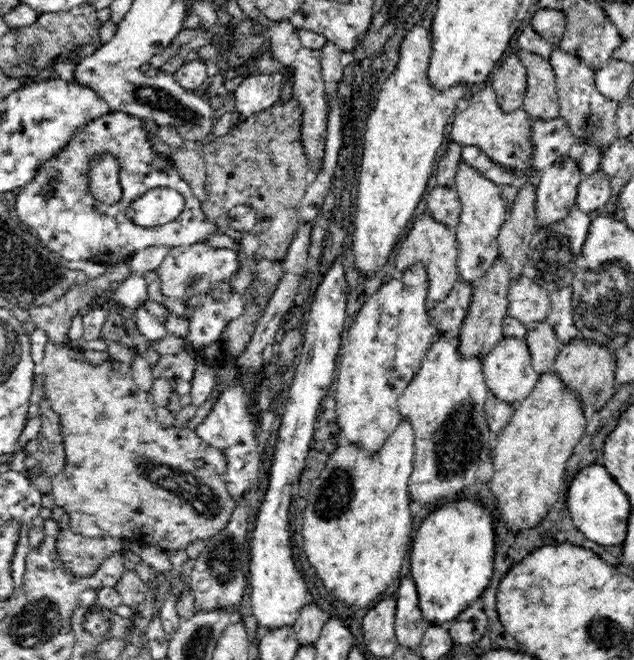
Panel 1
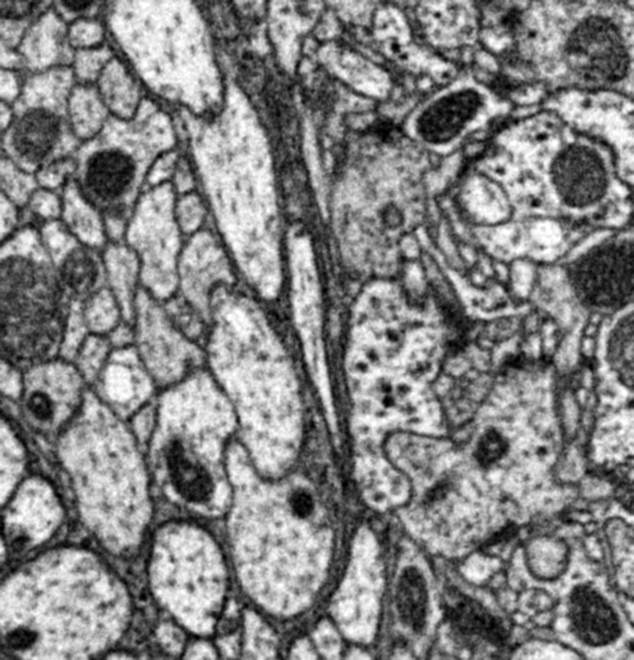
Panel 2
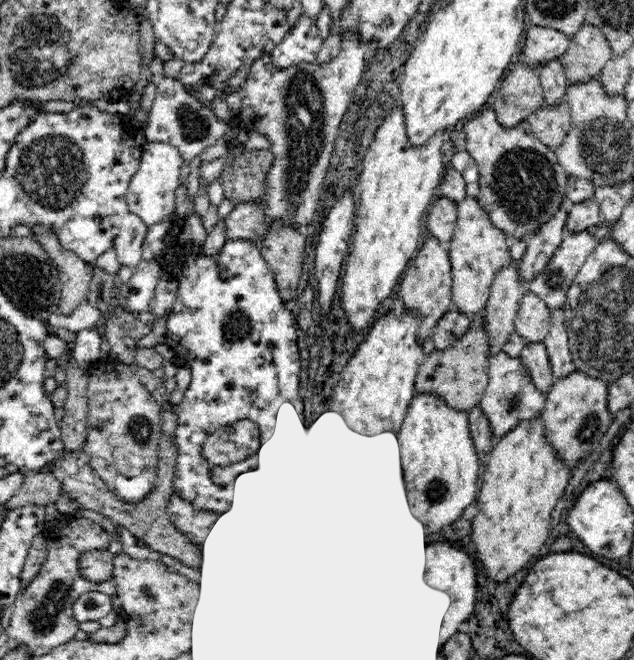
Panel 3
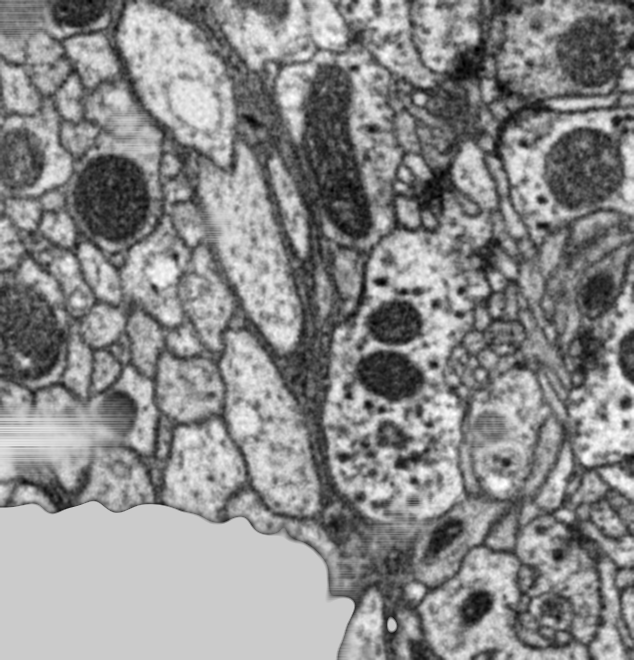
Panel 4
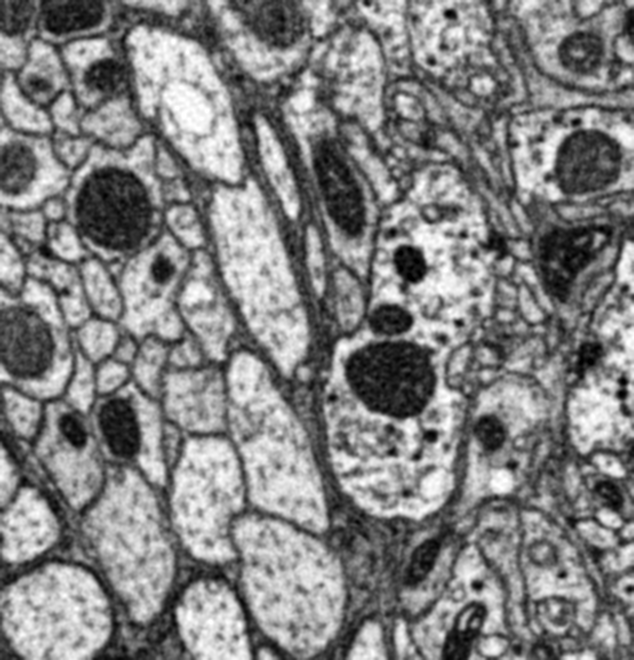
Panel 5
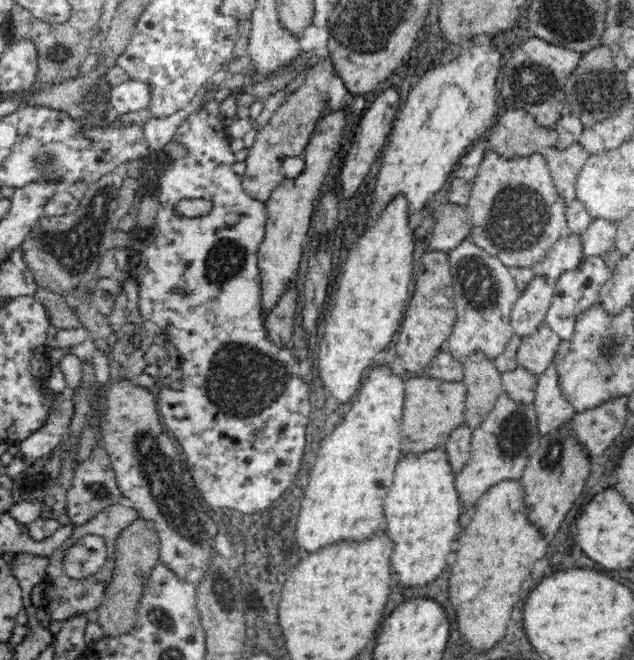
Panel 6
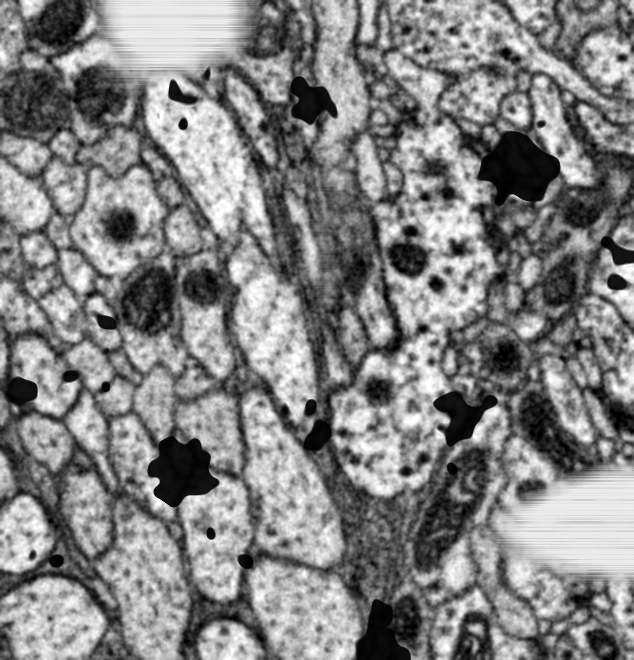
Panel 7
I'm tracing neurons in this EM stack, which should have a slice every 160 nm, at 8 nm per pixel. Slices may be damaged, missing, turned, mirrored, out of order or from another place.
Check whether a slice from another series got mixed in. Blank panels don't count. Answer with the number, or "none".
none

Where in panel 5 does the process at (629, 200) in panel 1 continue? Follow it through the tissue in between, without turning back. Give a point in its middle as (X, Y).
(0, 258)

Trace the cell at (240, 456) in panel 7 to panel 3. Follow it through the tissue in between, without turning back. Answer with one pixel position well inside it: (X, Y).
(458, 375)

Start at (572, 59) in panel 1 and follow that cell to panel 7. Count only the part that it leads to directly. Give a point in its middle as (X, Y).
(24, 200)

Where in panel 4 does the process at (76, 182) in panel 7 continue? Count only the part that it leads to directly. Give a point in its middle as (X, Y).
(76, 138)

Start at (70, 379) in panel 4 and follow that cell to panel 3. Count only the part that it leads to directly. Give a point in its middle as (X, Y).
(555, 344)

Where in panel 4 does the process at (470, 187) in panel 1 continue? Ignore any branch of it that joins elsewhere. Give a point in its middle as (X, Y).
(151, 276)

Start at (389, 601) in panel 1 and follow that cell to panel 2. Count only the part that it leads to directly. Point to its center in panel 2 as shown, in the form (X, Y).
(260, 651)

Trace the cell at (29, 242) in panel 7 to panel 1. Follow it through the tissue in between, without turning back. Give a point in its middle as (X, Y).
(621, 160)

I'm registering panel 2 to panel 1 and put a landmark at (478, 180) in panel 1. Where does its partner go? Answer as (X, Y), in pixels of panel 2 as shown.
(155, 180)

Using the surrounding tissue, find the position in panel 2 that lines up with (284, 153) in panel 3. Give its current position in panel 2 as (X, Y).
(349, 153)

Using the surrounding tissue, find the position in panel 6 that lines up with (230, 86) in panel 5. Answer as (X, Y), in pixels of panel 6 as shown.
(403, 86)

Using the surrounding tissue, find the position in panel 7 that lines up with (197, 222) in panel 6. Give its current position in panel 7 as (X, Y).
(436, 222)

